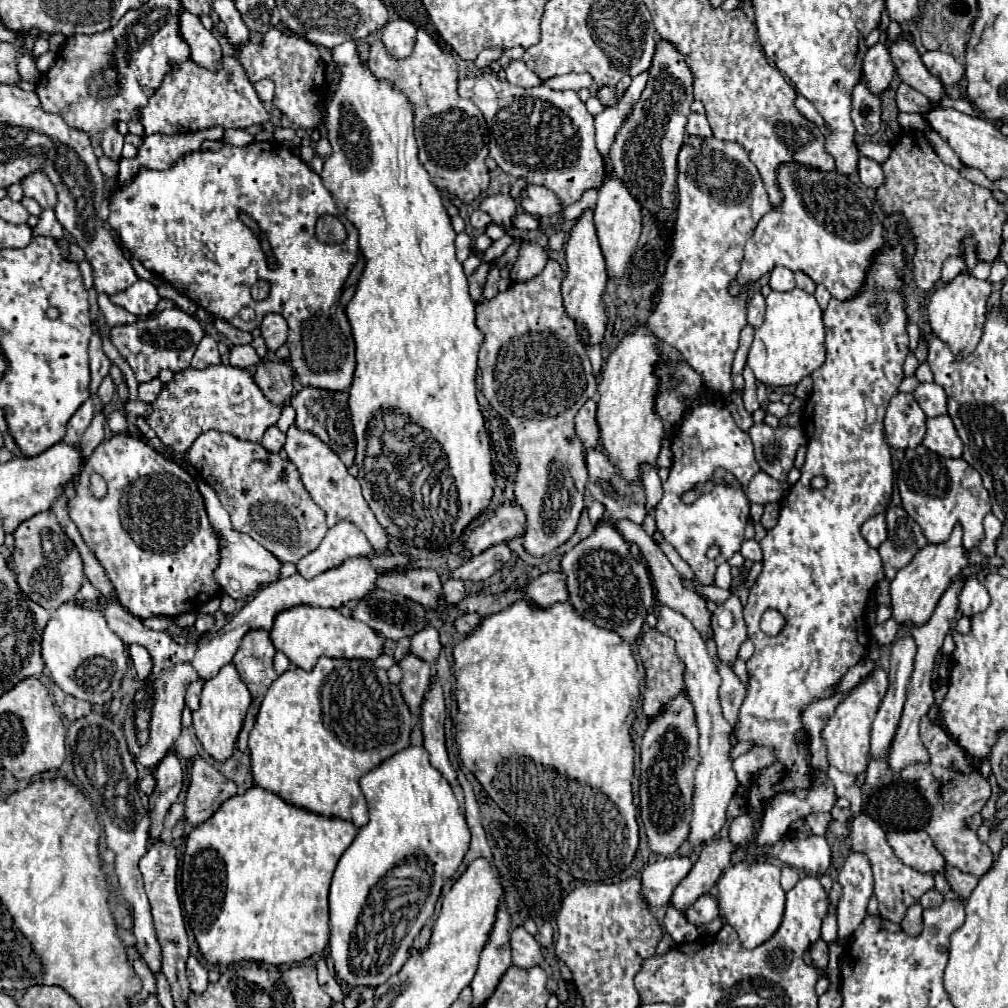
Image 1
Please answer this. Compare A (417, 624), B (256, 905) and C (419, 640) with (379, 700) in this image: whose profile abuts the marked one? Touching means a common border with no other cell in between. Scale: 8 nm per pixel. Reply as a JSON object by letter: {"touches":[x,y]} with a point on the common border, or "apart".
{"A":"apart","B":{"touches":[306,809]},"C":"apart"}

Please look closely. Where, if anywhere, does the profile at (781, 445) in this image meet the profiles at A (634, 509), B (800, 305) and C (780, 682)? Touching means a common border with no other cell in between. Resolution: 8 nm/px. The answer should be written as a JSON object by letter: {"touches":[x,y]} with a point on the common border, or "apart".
{"A":"apart","B":"apart","C":{"touches":[804,434]}}

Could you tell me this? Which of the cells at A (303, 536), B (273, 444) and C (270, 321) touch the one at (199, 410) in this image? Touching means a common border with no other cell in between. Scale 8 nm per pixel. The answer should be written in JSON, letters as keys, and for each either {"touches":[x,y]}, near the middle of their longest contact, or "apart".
{"A":{"touches":[224,432]},"B":{"touches":[266,429]},"C":"apart"}

